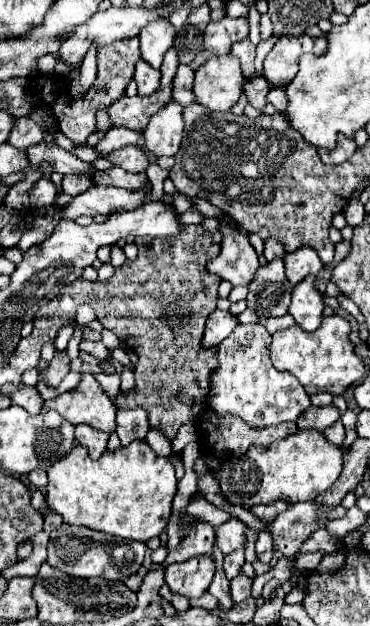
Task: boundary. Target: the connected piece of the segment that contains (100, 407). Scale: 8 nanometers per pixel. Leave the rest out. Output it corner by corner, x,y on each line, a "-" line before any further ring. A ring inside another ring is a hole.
82,372
80,384
74,390
44,402
42,412
44,410
56,410
74,426
84,422
102,432
112,432
116,428
116,406
90,372

